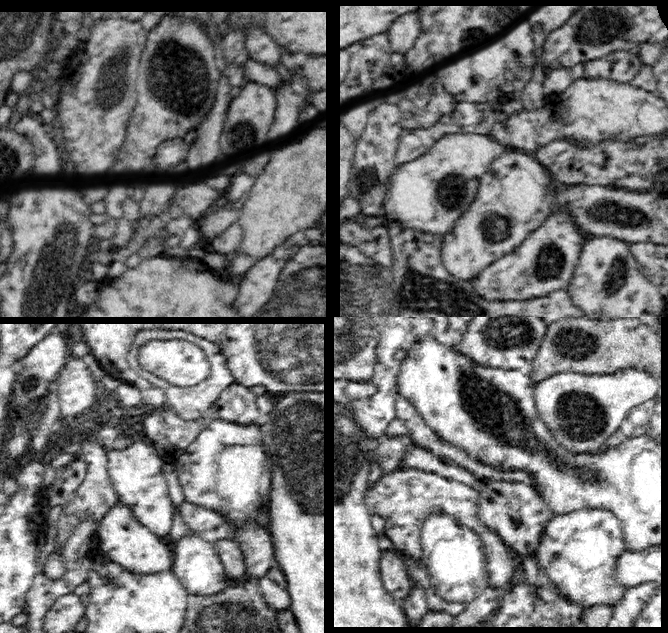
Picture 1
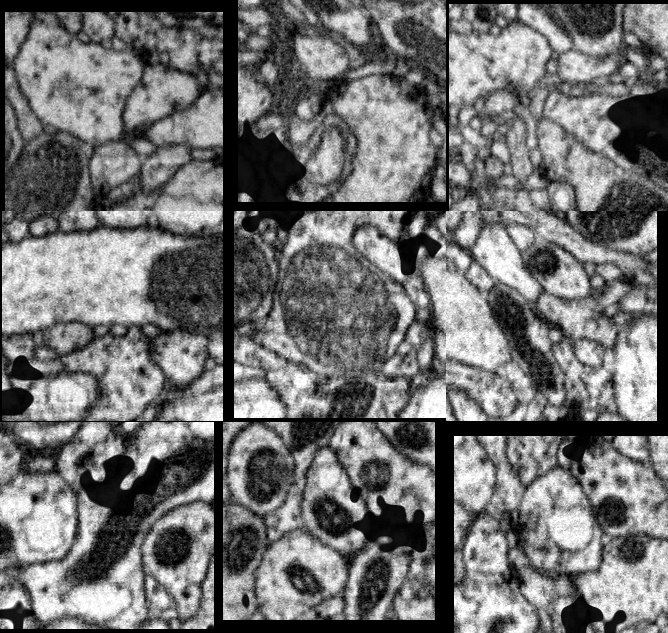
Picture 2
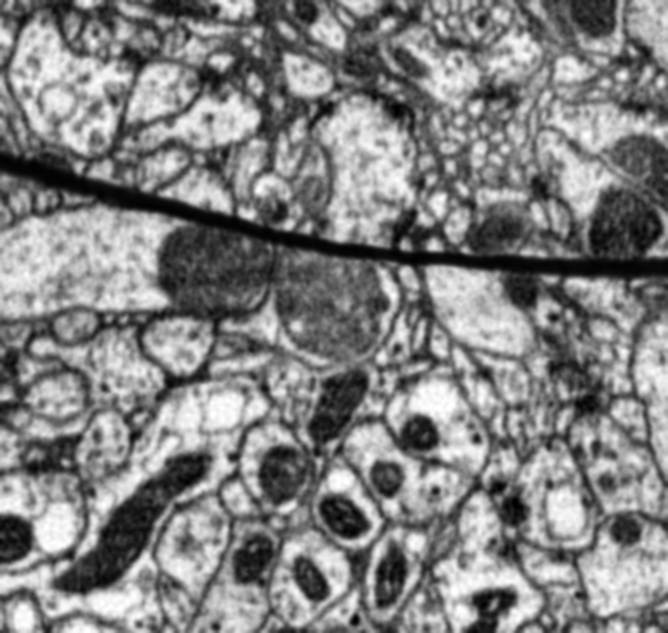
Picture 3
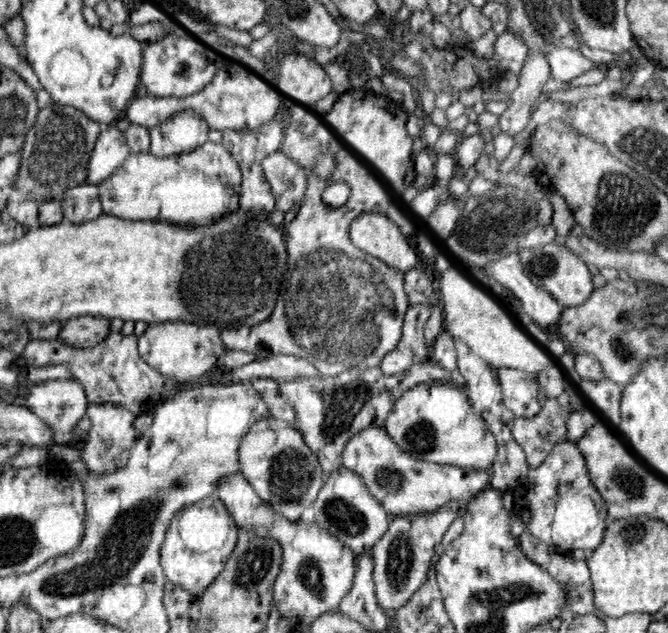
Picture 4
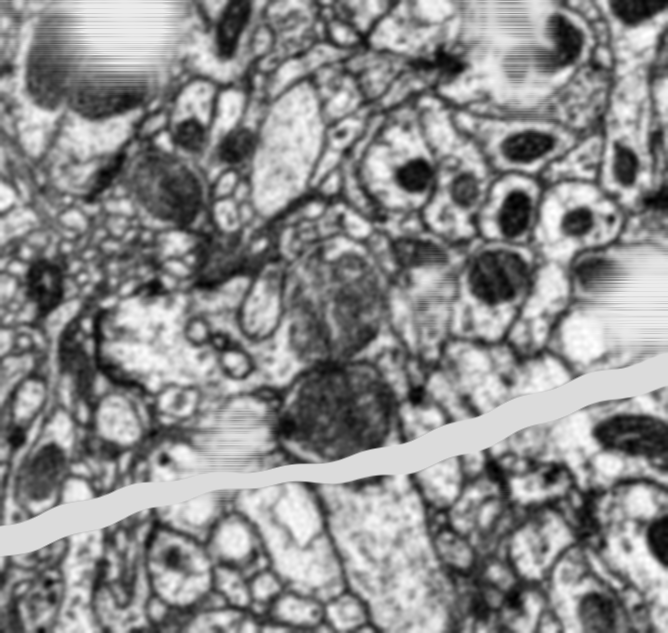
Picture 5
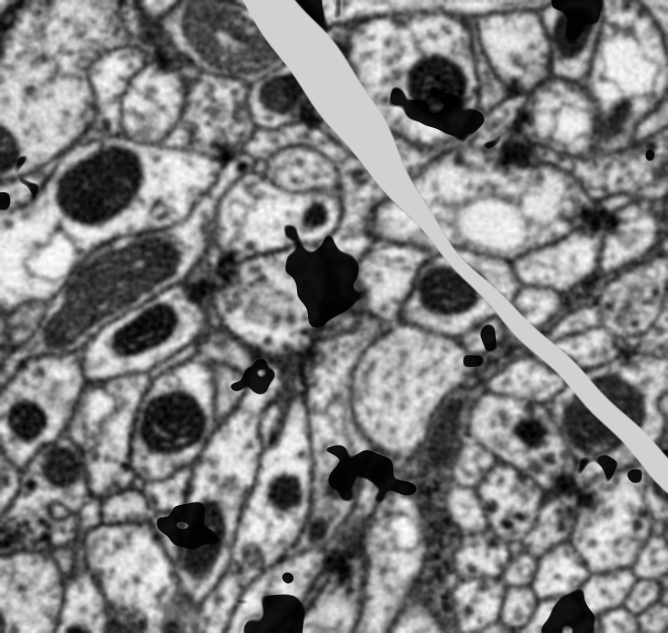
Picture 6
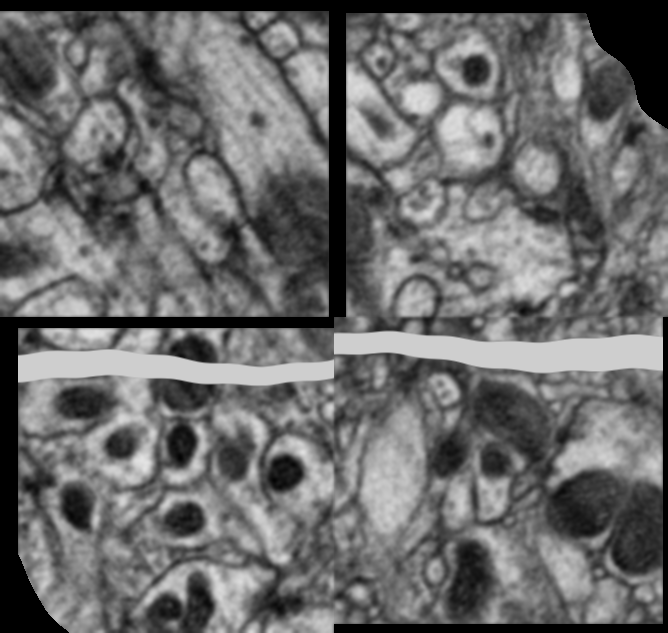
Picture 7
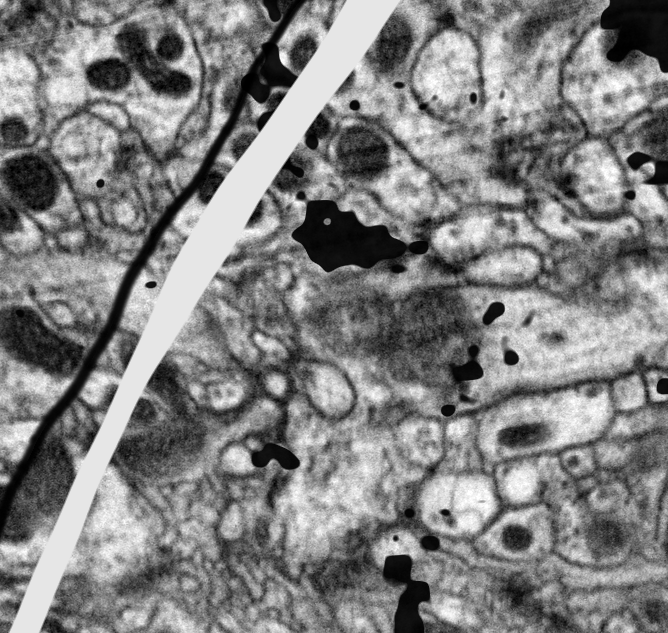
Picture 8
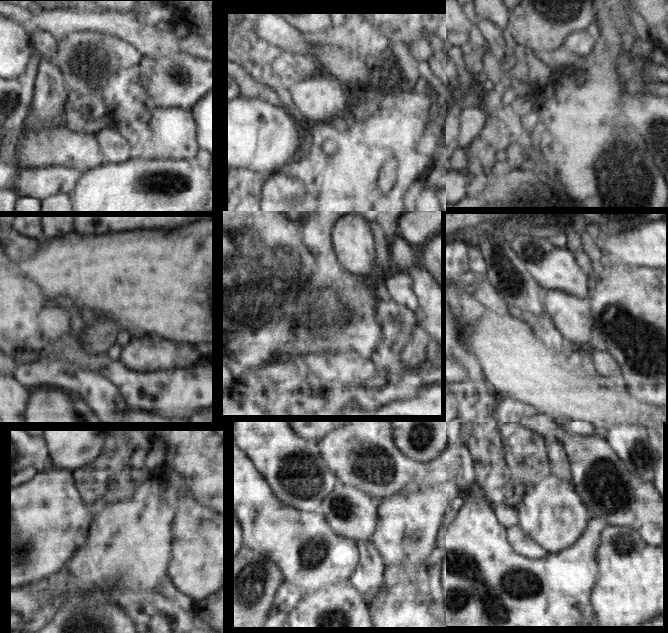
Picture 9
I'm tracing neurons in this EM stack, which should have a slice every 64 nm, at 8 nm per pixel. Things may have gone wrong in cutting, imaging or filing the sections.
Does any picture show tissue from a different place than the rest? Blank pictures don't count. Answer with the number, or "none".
6

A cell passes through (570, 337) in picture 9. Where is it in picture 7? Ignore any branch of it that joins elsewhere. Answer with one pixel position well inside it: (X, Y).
(457, 509)

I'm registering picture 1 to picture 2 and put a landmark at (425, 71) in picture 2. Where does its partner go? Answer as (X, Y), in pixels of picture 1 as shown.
(75, 279)

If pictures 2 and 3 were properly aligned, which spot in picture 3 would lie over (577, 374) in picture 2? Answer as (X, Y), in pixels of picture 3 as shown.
(592, 352)

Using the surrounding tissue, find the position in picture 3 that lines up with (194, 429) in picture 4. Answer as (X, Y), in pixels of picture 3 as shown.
(190, 424)

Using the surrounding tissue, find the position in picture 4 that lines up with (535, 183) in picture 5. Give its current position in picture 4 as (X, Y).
(363, 544)

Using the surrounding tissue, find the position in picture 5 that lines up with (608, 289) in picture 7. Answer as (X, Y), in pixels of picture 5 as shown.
(68, 294)

